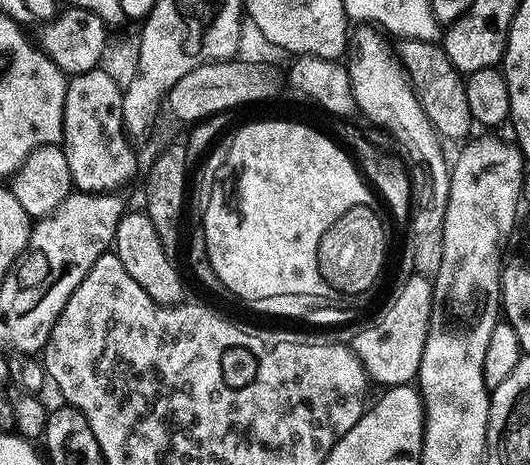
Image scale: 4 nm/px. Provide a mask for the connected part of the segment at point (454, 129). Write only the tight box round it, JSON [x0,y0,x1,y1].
[398,39,473,140]

